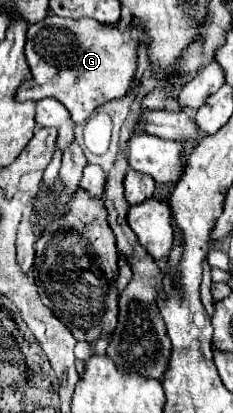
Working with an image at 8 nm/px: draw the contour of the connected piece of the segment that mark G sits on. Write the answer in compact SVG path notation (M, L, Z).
M48 16L26 32L24 54L32 78L22 82L16 100L56 98L66 106L72 122L82 124L100 104L122 98L130 90L136 72L136 50L138 42L126 40L118 26L104 26L92 18L70 20Z

